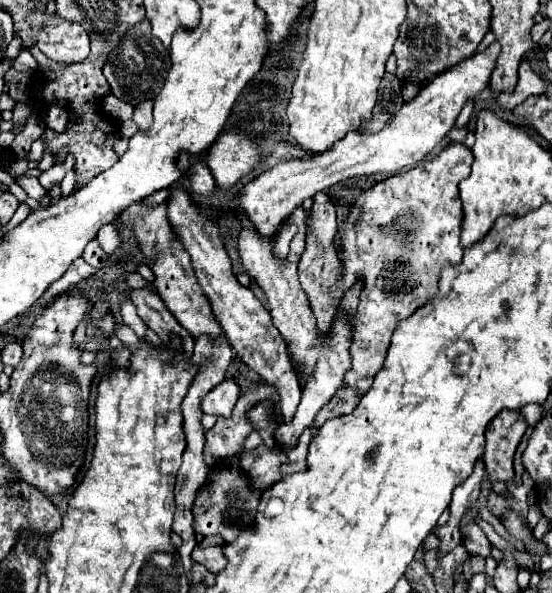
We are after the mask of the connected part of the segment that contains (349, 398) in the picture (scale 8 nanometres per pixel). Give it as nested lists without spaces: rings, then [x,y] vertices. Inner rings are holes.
[[[343,386],[340,388],[335,396],[334,400],[331,400],[315,418],[315,426],[321,428],[329,418],[350,414],[356,408],[359,403],[360,396],[349,386]]]

